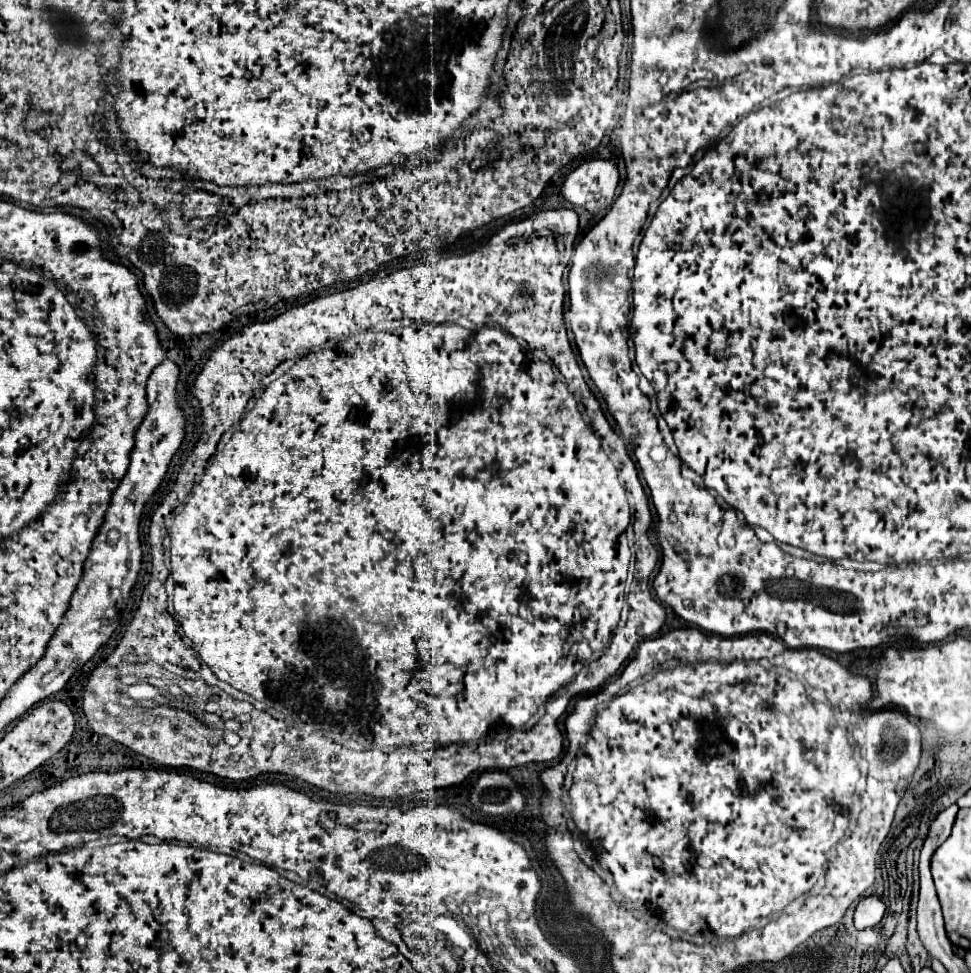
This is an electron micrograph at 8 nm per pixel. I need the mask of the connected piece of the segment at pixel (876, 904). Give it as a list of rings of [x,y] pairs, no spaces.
[[[870,895],[870,897],[864,897],[858,905],[856,905],[856,913],[854,913],[854,927],[856,929],[868,929],[868,927],[876,927],[882,917],[884,917],[884,903]]]

